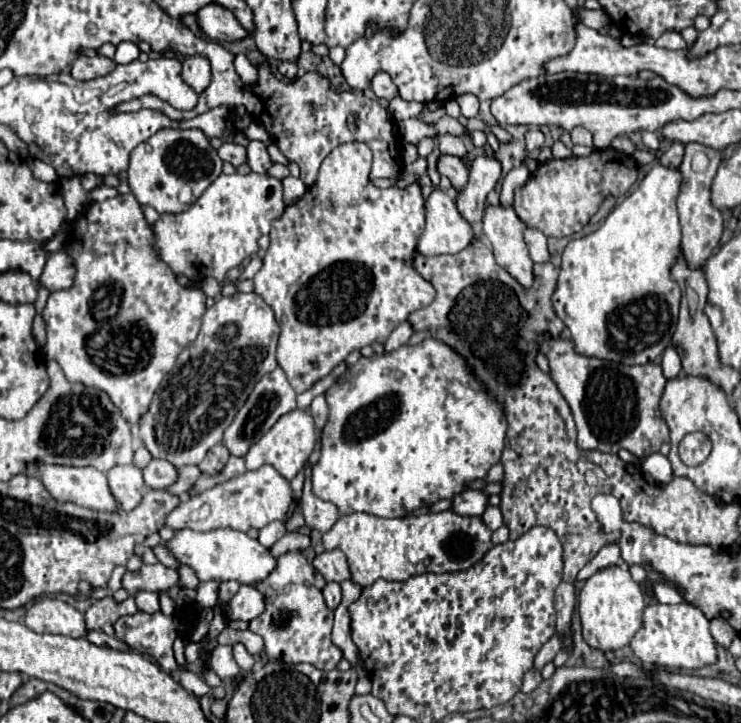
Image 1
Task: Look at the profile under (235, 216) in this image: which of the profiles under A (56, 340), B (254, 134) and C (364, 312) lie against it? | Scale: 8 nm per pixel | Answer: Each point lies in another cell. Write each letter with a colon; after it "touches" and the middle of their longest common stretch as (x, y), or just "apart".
A: touches (157, 255)
B: apart
C: touches (277, 218)

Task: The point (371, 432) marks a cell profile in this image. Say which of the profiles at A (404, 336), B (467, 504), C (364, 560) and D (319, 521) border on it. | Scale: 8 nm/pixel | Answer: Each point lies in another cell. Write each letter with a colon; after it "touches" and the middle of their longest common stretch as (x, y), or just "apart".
A: touches (396, 348)
B: touches (459, 493)
C: touches (375, 515)
D: touches (322, 498)

